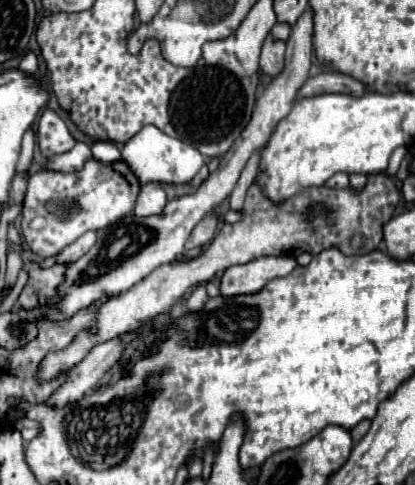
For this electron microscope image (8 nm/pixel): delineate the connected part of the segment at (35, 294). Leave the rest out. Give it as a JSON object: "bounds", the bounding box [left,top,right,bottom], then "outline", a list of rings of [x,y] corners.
{"bounds":[18,264,68,308],"outline":[[[24,264],[30,278],[26,288],[22,290],[18,298],[18,306],[22,308],[34,308],[38,304],[46,304],[50,300],[58,300],[58,284],[64,282],[64,270],[68,264],[54,264],[52,268],[40,268],[38,264]]]}

